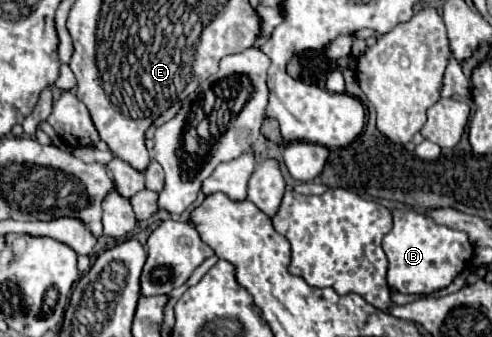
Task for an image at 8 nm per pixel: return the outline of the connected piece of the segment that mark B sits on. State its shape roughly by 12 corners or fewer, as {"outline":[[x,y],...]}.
{"outline":[[391,209],[383,237],[397,293],[447,287],[473,259],[467,235]]}

